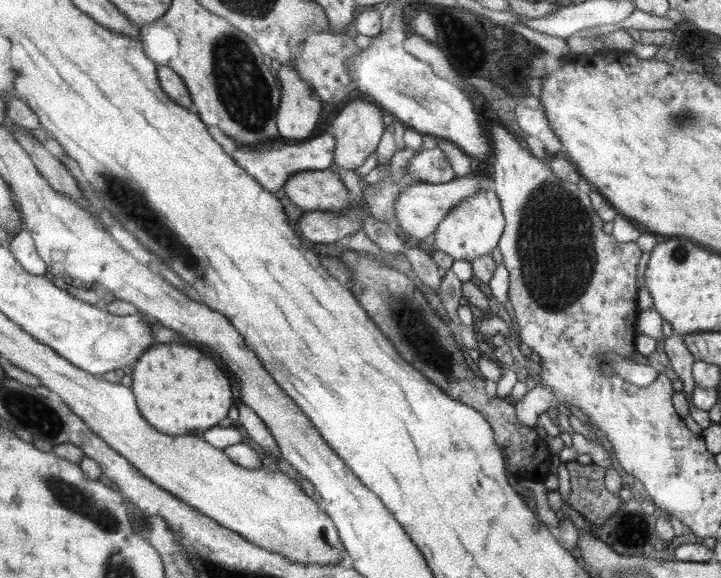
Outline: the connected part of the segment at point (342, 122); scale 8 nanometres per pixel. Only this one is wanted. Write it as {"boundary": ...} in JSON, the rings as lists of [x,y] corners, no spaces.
{"boundary":[[[357,99],[342,108],[342,112],[336,116],[336,122],[332,122],[330,132],[336,140],[334,164],[342,170],[356,170],[366,162],[366,158],[375,152],[385,126],[382,122],[383,111],[367,99]]]}

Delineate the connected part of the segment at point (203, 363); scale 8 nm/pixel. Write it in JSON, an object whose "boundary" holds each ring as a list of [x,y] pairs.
{"boundary":[[[184,342],[158,343],[140,354],[132,366],[132,392],[142,417],[156,430],[172,436],[197,434],[218,425],[234,404],[232,380],[200,348]]]}

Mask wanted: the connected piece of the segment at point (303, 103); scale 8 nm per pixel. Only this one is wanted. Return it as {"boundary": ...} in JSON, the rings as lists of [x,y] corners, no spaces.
{"boundary":[[[282,65],[275,74],[282,86],[275,115],[279,136],[288,140],[310,139],[322,112],[322,100],[298,76],[293,66]]]}

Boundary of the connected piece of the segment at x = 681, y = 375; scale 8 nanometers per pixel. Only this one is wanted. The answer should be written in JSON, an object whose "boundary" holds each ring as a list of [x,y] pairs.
{"boundary":[[[670,335],[665,339],[664,351],[669,358],[669,365],[674,370],[678,379],[683,382],[683,391],[690,396],[689,407],[694,406],[691,396],[694,390],[694,377],[692,376],[694,356],[685,348],[683,338],[680,335]]]}

